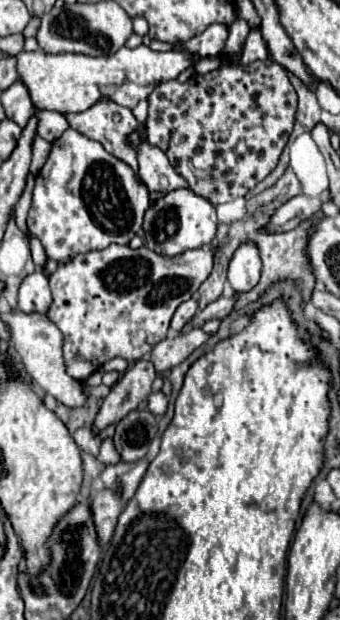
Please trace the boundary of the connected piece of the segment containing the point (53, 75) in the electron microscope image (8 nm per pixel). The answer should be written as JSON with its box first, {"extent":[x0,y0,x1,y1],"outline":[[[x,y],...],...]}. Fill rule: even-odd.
{"extent":[16,46,190,114],"outline":[[[122,46],[110,56],[84,56],[84,54],[46,54],[42,50],[16,54],[16,70],[20,82],[28,88],[36,110],[56,110],[60,114],[80,114],[92,108],[96,102],[110,100],[134,110],[140,100],[162,82],[174,80],[182,70],[190,66],[190,56],[178,50],[154,52],[148,46],[134,50]]]}

